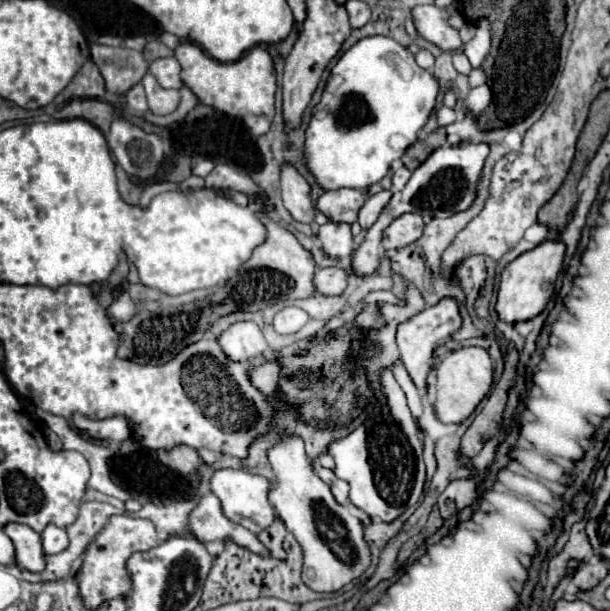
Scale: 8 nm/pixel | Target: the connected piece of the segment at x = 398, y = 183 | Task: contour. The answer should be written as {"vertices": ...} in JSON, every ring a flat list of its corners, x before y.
{"vertices":[[405,166,395,170,393,172,393,190,401,190,409,182,409,178,411,178,411,172]]}

